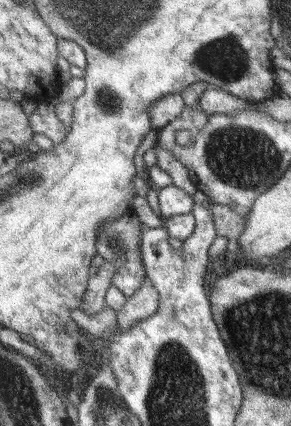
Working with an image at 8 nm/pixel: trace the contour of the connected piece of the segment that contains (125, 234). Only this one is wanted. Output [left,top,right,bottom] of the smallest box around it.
[98,212,145,297]

